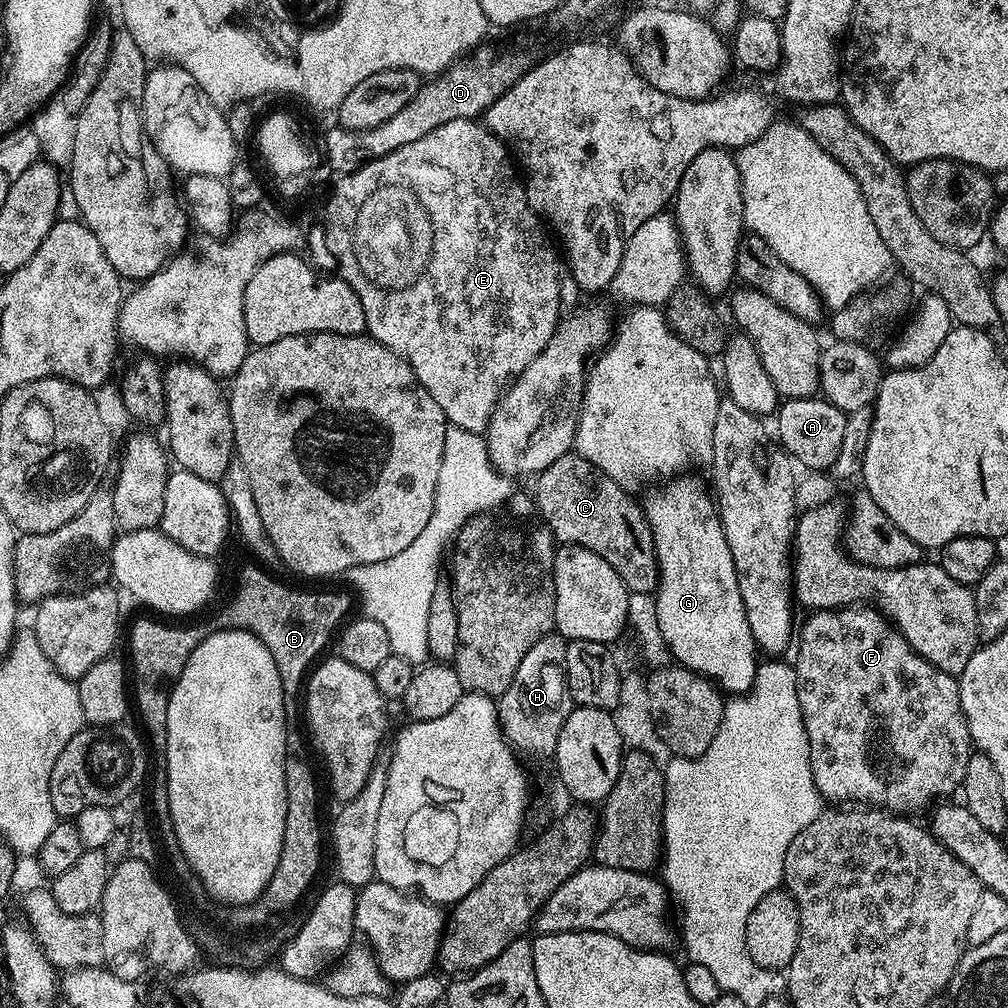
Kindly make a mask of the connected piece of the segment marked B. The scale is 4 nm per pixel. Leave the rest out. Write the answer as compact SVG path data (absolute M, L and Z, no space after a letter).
M244 568L236 580L236 589L233 590L228 605L216 616L215 627L220 630L242 628L245 632L252 632L272 655L281 683L291 686L300 679L300 683L305 679L306 673L321 655L319 652L327 646L328 635L337 631L338 625L349 615L347 612L348 600L340 592L303 592L300 588L287 588L286 585L279 584L260 568Z

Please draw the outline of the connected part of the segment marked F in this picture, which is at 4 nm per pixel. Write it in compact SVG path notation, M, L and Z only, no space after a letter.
M849 606L847 608L837 608L835 610L816 610L811 613L812 616L804 624L804 629L799 629L798 644L800 640L800 653L797 654L796 660L794 659L794 667L796 669L796 679L800 681L800 708L804 714L804 725L808 734L808 745L810 746L810 764L812 766L812 773L814 774L814 782L816 789L819 790L821 797L825 801L833 800L831 803L836 806L844 806L849 802L855 802L860 806L875 806L883 808L886 812L893 814L916 814L912 812L920 812L924 807L927 809L933 802L939 801L941 798L948 798L952 791L959 789L964 782L964 775L966 774L966 762L969 756L974 751L974 745L970 734L968 733L968 723L964 717L962 710L962 702L960 701L960 681L955 676L946 674L942 670L938 670L926 658L922 658L916 651L908 645L908 640L890 623L887 616L883 612L877 610L872 606Z

